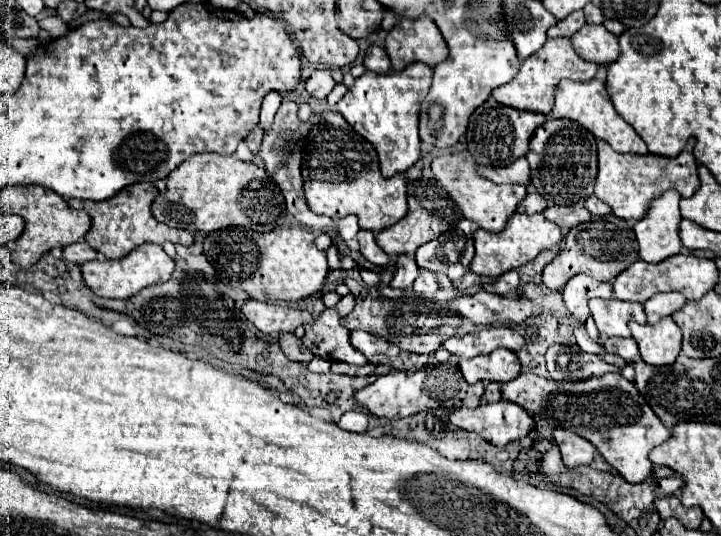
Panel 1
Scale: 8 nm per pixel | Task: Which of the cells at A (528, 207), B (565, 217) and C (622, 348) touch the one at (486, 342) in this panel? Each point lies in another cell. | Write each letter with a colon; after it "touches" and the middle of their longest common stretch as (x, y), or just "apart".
A: apart
B: apart
C: apart

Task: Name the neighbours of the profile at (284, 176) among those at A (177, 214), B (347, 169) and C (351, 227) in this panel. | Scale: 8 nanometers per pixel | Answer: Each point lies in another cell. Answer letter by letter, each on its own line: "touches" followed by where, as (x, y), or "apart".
A: touches (279, 188)
B: touches (302, 180)
C: touches (343, 237)

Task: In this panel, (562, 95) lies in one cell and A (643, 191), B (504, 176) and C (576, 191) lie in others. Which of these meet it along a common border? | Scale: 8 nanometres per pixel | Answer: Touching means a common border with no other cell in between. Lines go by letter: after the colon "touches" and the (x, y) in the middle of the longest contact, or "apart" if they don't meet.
A: touches (619, 151)
B: apart
C: touches (576, 122)

